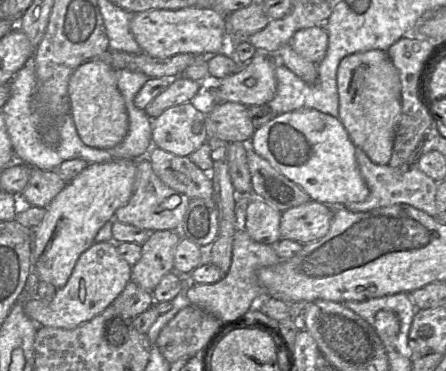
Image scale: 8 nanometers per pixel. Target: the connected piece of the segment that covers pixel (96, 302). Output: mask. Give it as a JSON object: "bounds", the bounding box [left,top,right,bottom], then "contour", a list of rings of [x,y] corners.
{"bounds":[24,242,132,328],"contour":[[[94,242],[80,255],[68,282],[57,289],[51,301],[29,298],[24,301],[24,311],[39,327],[76,328],[112,304],[131,281],[131,271],[132,266],[119,255],[116,243]]]}

